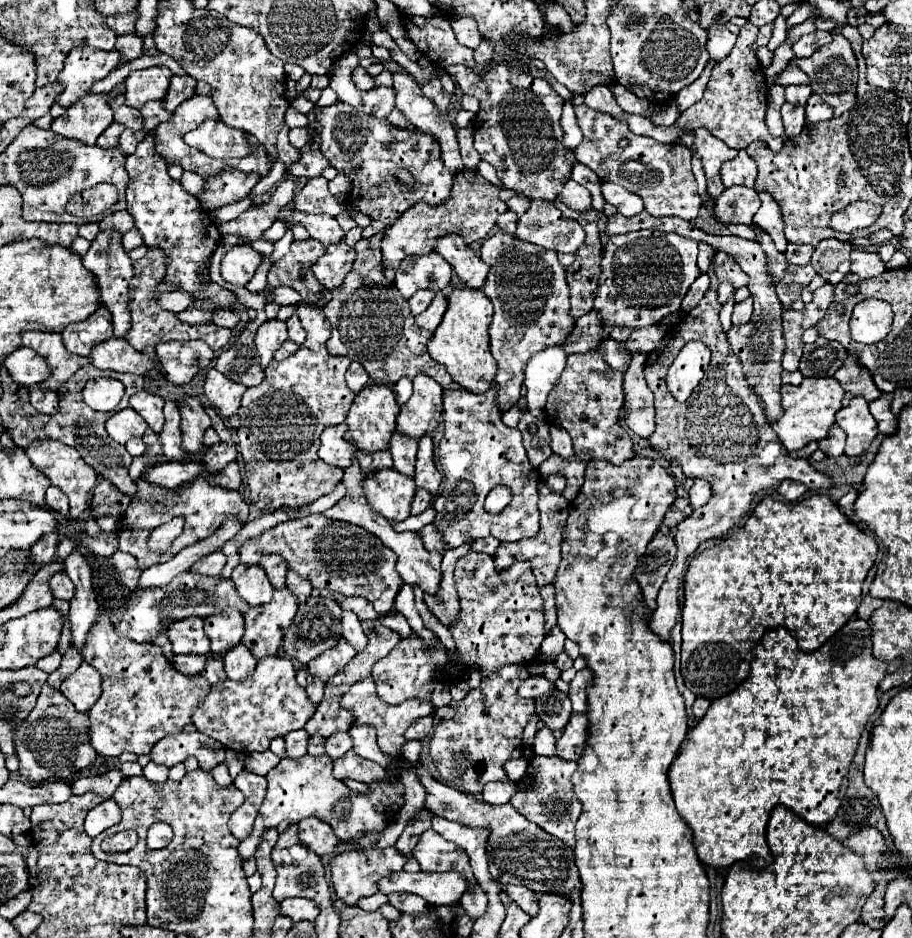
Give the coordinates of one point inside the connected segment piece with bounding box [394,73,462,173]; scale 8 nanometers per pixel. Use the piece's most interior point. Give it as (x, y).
(422, 113)

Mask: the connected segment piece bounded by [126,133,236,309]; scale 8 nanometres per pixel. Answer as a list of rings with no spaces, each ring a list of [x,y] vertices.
[[[148,133],[144,141],[138,143],[136,153],[126,157],[126,171],[128,171],[128,213],[134,217],[138,231],[144,237],[146,247],[160,247],[168,257],[168,273],[166,281],[174,281],[180,285],[182,291],[190,291],[196,295],[196,301],[210,301],[216,307],[232,307],[236,303],[234,293],[222,289],[220,285],[208,281],[202,283],[198,277],[198,267],[214,255],[218,247],[220,231],[212,217],[198,207],[194,195],[186,195],[180,181],[174,181],[168,175],[168,165],[154,149],[154,135]]]

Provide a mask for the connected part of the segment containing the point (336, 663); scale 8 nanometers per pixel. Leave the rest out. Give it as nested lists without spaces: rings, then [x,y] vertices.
[[[340,637],[338,643],[336,643],[336,647],[332,647],[330,651],[322,653],[318,659],[312,659],[308,663],[308,671],[314,673],[314,675],[318,675],[322,681],[328,681],[336,673],[340,673],[354,655],[356,655],[354,647],[346,639]]]

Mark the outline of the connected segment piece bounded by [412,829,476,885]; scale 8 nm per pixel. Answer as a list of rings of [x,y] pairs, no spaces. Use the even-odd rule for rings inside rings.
[[[424,831],[412,853],[420,863],[422,871],[458,871],[466,875],[466,879],[470,879],[468,885],[476,885],[468,863],[468,855],[436,831]]]

